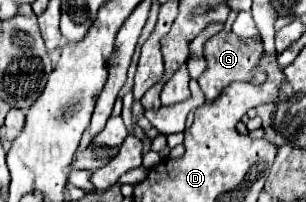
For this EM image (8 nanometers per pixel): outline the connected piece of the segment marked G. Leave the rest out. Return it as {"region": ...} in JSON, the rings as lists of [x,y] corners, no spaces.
{"region":[[[223,30],[223,32],[211,36],[205,42],[205,48],[203,48],[203,58],[207,62],[207,70],[199,76],[199,86],[205,92],[205,98],[207,100],[217,98],[217,94],[221,94],[221,90],[225,86],[229,86],[231,82],[235,82],[235,80],[239,80],[239,82],[251,82],[251,80],[257,82],[255,70],[257,70],[263,56],[265,56],[265,50],[263,50],[263,42],[259,38],[241,40],[231,30],[229,32]]]}

